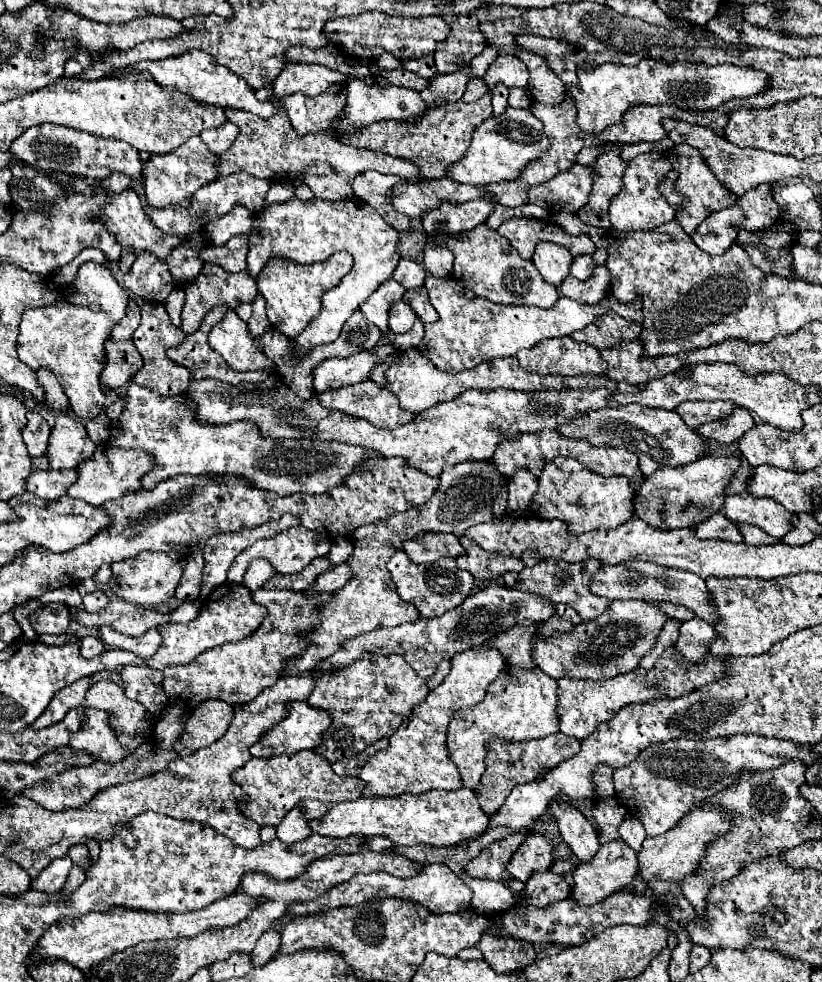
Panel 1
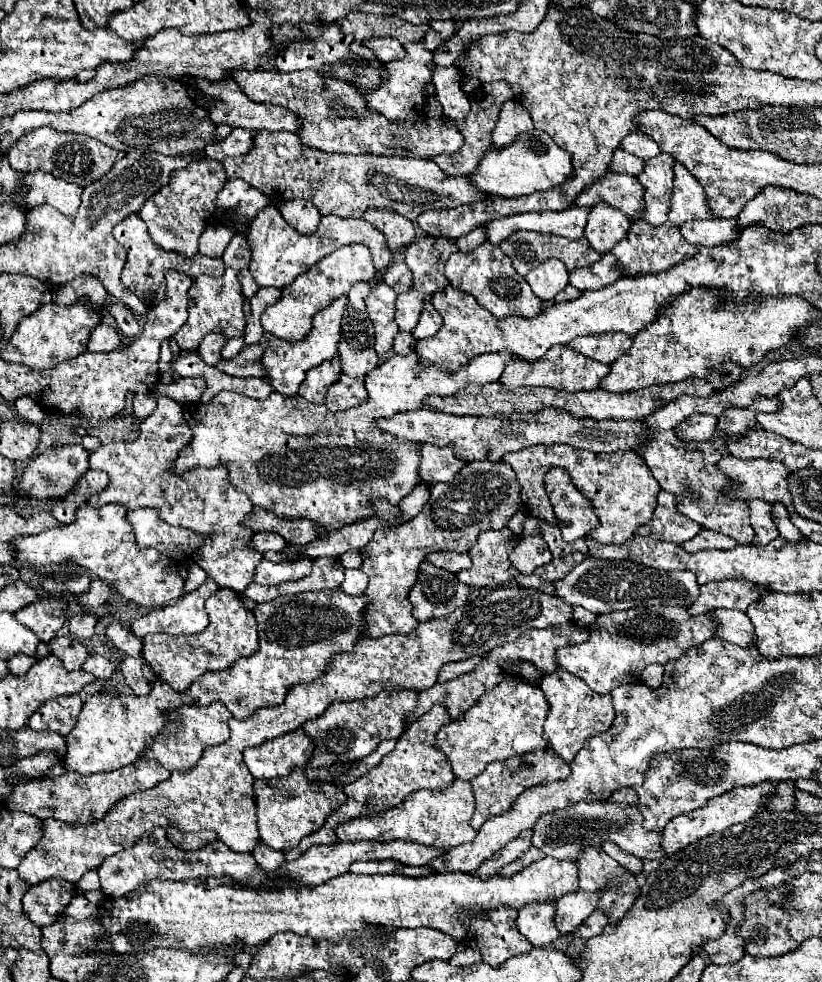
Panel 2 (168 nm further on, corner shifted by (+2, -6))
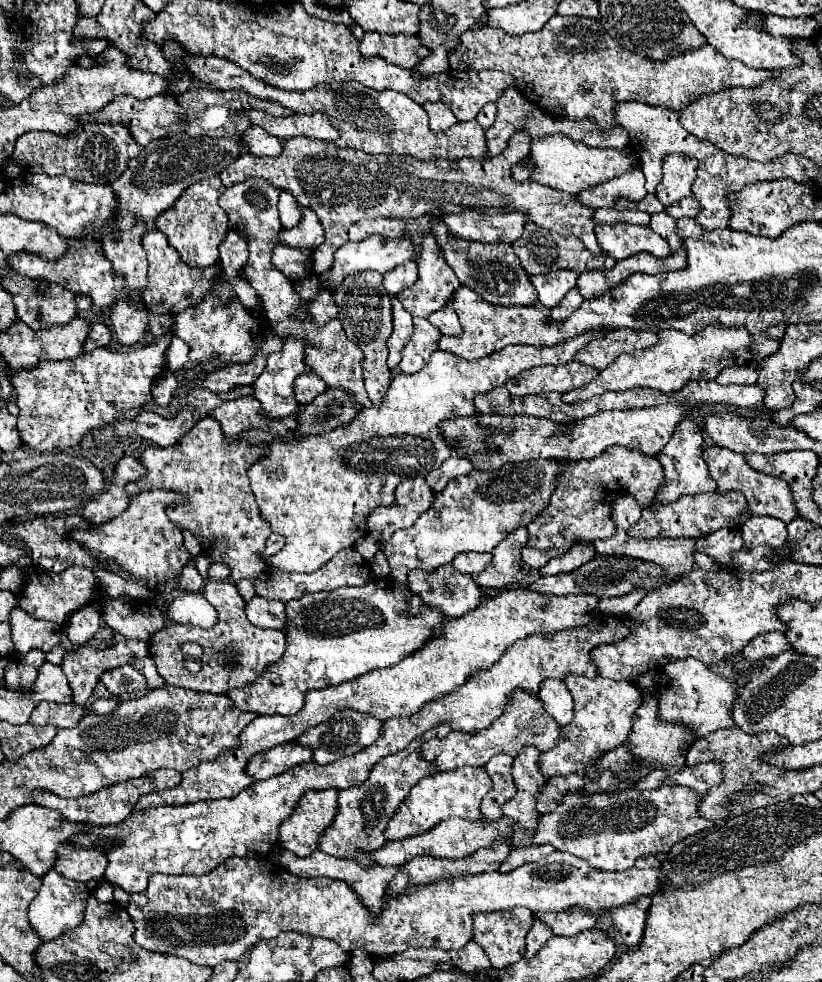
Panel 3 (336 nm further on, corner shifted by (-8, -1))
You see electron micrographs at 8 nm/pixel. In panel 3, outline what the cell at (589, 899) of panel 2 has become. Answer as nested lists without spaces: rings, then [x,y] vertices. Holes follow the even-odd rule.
[[[538,911],[534,917],[540,919],[542,923],[546,923],[554,935],[562,935],[562,937],[574,937],[580,931],[592,929],[598,919],[598,915],[586,915],[582,911],[572,911],[572,913]]]

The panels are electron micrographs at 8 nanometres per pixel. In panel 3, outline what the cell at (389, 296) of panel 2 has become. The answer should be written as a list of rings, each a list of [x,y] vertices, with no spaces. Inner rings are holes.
[[[392,297],[392,315],[394,315],[394,333],[388,339],[388,369],[394,371],[402,359],[402,347],[406,345],[406,341],[412,335],[412,315],[408,311],[404,311],[404,307],[400,305],[400,301],[396,297]]]

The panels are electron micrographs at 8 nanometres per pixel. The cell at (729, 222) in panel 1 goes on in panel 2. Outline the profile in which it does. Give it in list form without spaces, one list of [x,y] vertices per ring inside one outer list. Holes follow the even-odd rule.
[[[712,218],[700,222],[686,222],[686,226],[680,226],[680,232],[692,246],[716,246],[728,240],[736,240],[738,222],[736,218]]]

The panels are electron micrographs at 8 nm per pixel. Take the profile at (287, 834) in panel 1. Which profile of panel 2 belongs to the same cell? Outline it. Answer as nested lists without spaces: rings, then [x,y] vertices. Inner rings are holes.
[[[434,704],[416,722],[410,722],[406,732],[398,738],[396,748],[388,756],[384,756],[378,766],[368,770],[366,776],[358,778],[356,782],[352,782],[344,788],[344,792],[348,796],[348,802],[336,814],[332,814],[316,834],[310,834],[310,836],[302,838],[298,848],[292,848],[290,852],[284,852],[286,860],[288,862],[296,860],[298,854],[306,852],[314,844],[334,844],[336,842],[334,828],[344,820],[350,820],[350,818],[356,818],[356,816],[370,816],[370,814],[378,814],[378,812],[384,812],[388,808],[394,808],[400,802],[404,802],[410,794],[414,794],[422,788],[430,788],[430,790],[450,788],[450,784],[454,784],[456,776],[454,776],[446,756],[442,756],[442,750],[436,748],[436,738],[434,738],[438,734],[438,730],[442,726],[450,724],[450,722],[452,720],[450,720],[450,714],[446,712],[444,704]]]

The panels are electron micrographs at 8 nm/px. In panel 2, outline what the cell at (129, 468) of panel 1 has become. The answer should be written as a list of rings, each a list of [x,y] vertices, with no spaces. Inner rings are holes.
[[[156,396],[158,408],[140,424],[142,434],[134,442],[114,442],[100,446],[90,454],[90,468],[106,472],[110,484],[86,500],[88,506],[118,504],[128,510],[156,508],[160,518],[172,526],[184,526],[188,530],[208,534],[208,542],[202,544],[194,562],[200,564],[220,588],[232,588],[242,592],[250,582],[254,568],[264,558],[250,548],[252,532],[244,528],[244,518],[252,512],[252,502],[228,480],[226,466],[216,468],[192,468],[186,474],[170,474],[178,452],[190,442],[192,432],[182,416],[182,404]]]

